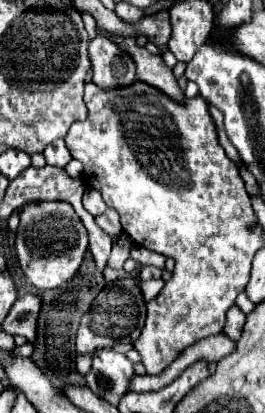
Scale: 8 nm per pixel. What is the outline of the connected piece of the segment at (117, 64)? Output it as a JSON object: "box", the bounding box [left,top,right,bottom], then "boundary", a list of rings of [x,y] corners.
{"box":[88,31,136,87],"boundary":[[[96,31],[96,37],[88,43],[88,55],[92,61],[92,81],[100,87],[122,87],[136,79],[136,65],[116,41],[108,41],[104,33]]]}

